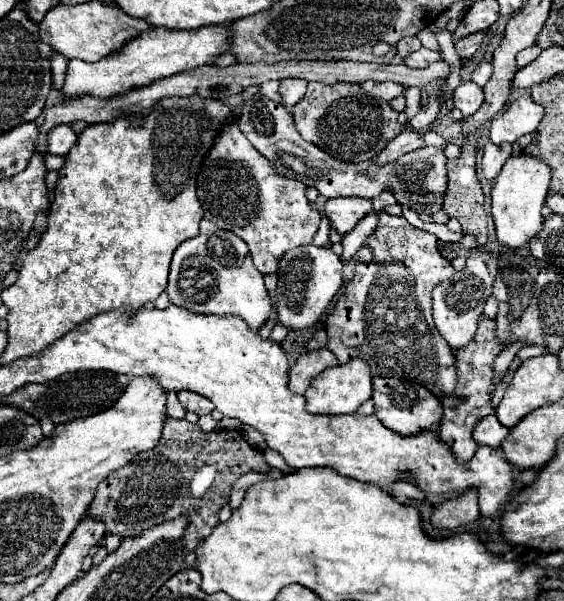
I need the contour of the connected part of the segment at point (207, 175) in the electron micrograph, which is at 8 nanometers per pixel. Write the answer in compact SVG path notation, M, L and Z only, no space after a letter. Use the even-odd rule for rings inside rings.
M235 120L223 128L223 132L219 134L219 140L215 142L215 148L211 148L211 152L207 154L207 160L203 160L199 176L197 176L197 196L205 210L205 218L209 222L217 224L219 228L235 232L241 240L247 242L251 250L251 258L257 270L263 274L275 274L277 260L295 246L311 244L315 232L319 230L321 214L311 208L305 196L305 184L293 178L279 176L273 164L265 156L261 156L251 146L251 142L243 136Z

